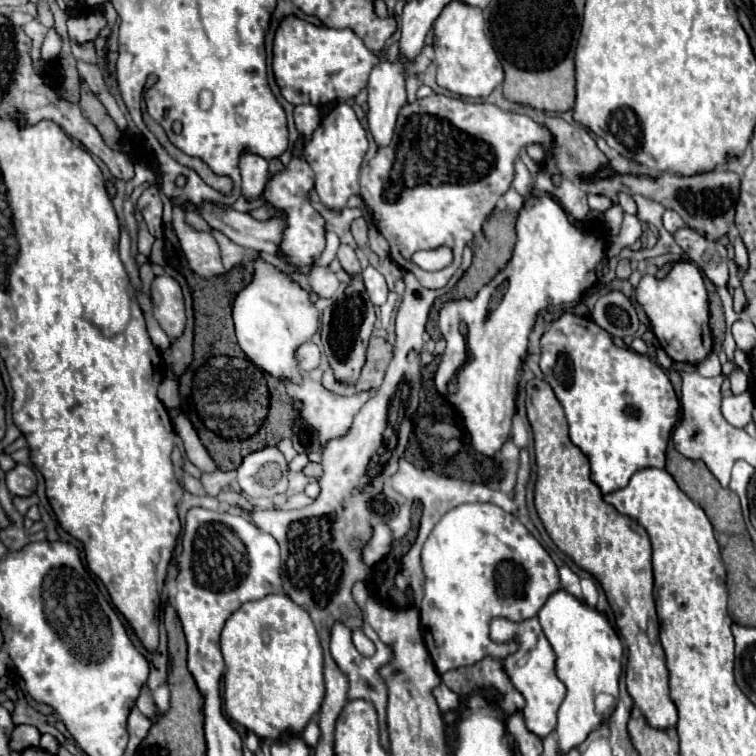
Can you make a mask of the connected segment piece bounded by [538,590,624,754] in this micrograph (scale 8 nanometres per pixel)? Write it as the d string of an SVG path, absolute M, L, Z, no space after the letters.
M566 590L554 592L542 610L538 612L542 630L556 654L556 676L566 684L566 698L558 710L558 742L560 752L568 752L570 748L582 744L586 736L598 728L604 718L610 714L596 710L598 694L612 694L618 698L618 678L622 672L622 642L612 628L606 614L588 606L584 600L568 594Z

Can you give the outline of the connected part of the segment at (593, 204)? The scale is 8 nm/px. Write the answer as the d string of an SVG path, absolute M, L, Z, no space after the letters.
M588 194L588 206L592 210L604 213L612 206L612 202L608 202L608 198L604 198L602 194Z

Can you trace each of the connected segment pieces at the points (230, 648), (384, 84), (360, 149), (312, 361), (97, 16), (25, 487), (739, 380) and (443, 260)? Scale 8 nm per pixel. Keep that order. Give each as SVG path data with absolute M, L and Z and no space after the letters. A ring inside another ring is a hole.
M268 594L262 600L252 600L240 606L224 624L222 630L222 656L226 660L224 674L224 704L226 714L260 738L280 738L288 728L302 732L308 720L320 710L324 700L324 676L322 676L322 646L316 634L314 622L302 606L296 606L286 594ZM264 624L274 626L270 644L264 644L260 628Z
M378 62L368 80L368 126L378 146L388 146L400 108L406 102L406 62Z
M346 102L336 104L336 108L324 116L320 126L312 134L312 140L304 148L304 156L314 156L312 166L316 170L316 192L328 208L340 210L346 206L350 196L358 194L358 172L368 146L368 134L360 124L354 108Z
M306 342L304 346L300 346L296 350L296 358L298 358L300 368L306 372L312 372L314 368L320 366L320 350L314 342Z
M84 8L84 12L74 12L68 16L68 34L80 46L94 42L104 26L106 18L100 8Z
M16 464L12 470L6 472L6 486L16 496L30 496L36 488L36 476L30 466Z
M736 370L730 374L730 384L732 384L732 392L734 394L744 394L746 392L746 374L742 370Z
M436 248L436 250L420 250L412 258L420 268L424 270L442 270L452 262L452 250L450 248Z

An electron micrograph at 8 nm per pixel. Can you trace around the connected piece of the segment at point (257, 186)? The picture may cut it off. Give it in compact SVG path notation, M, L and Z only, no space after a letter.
M244 152L240 158L240 174L242 174L242 194L246 198L260 196L268 182L268 160L258 154Z

